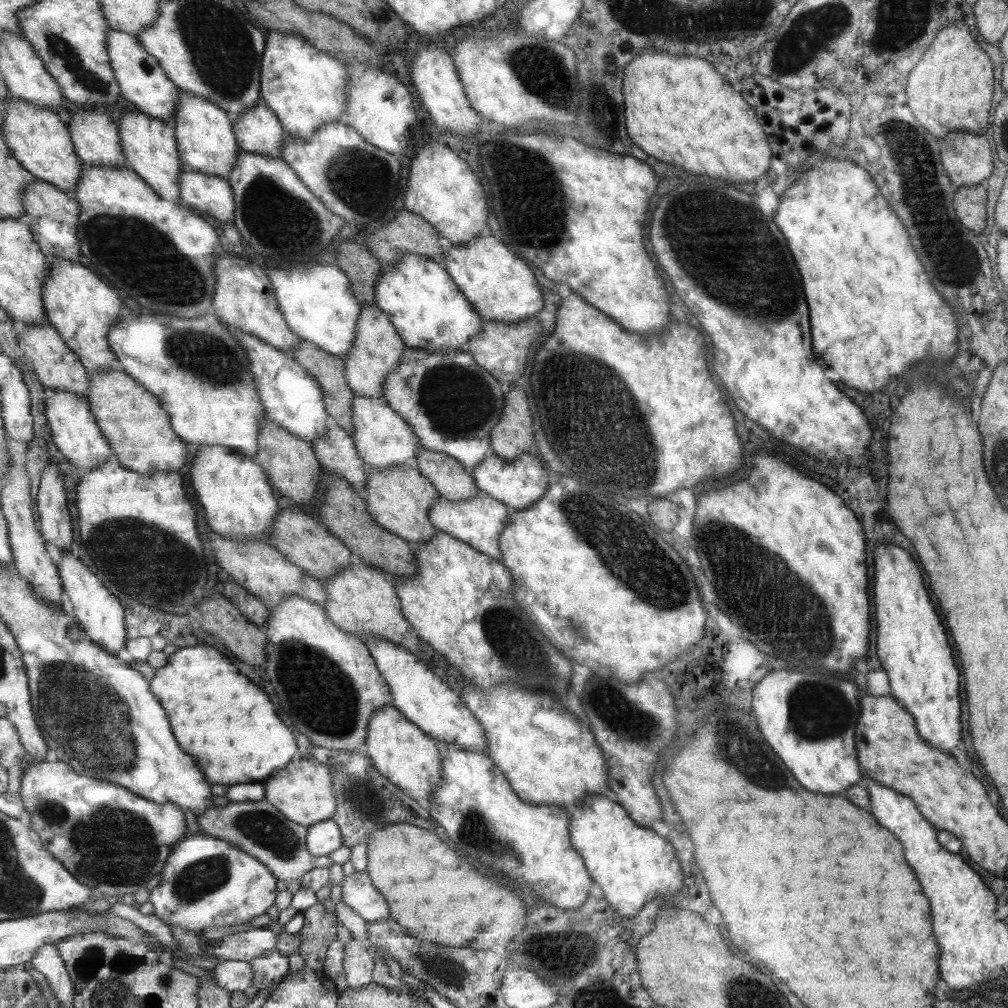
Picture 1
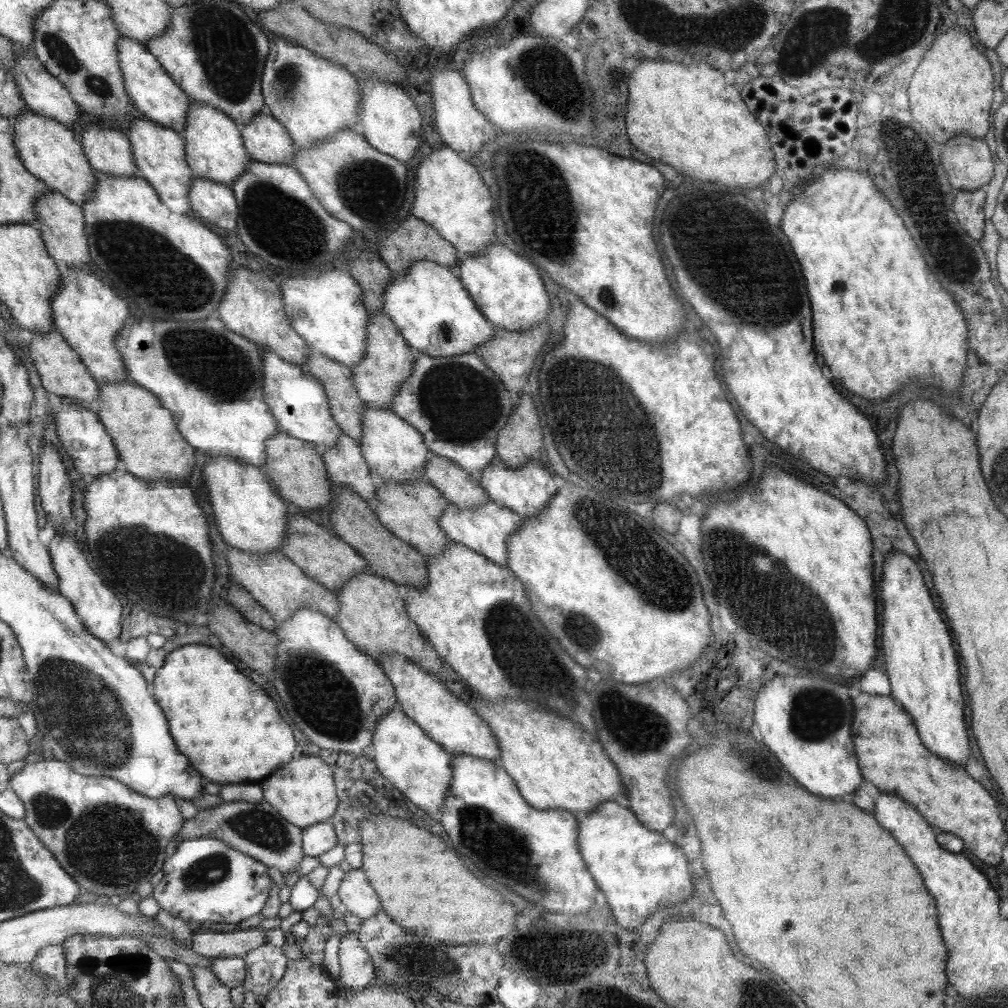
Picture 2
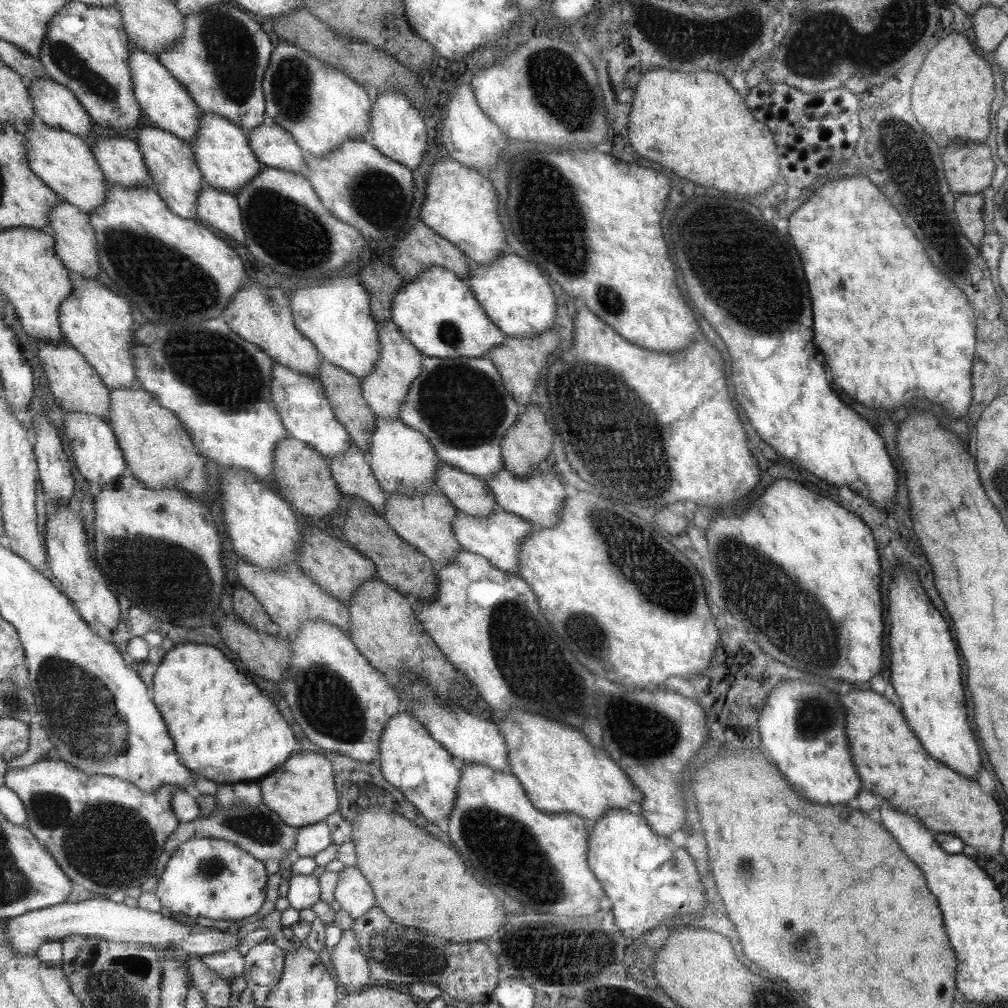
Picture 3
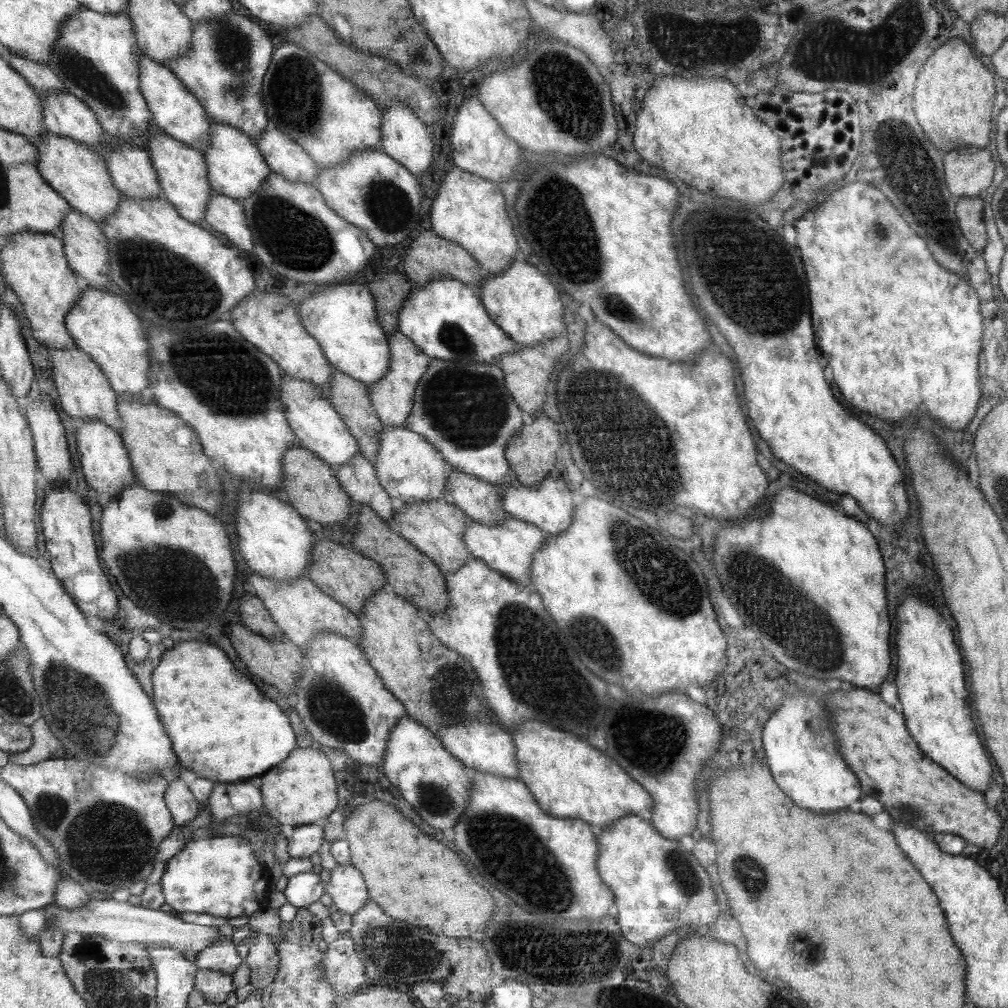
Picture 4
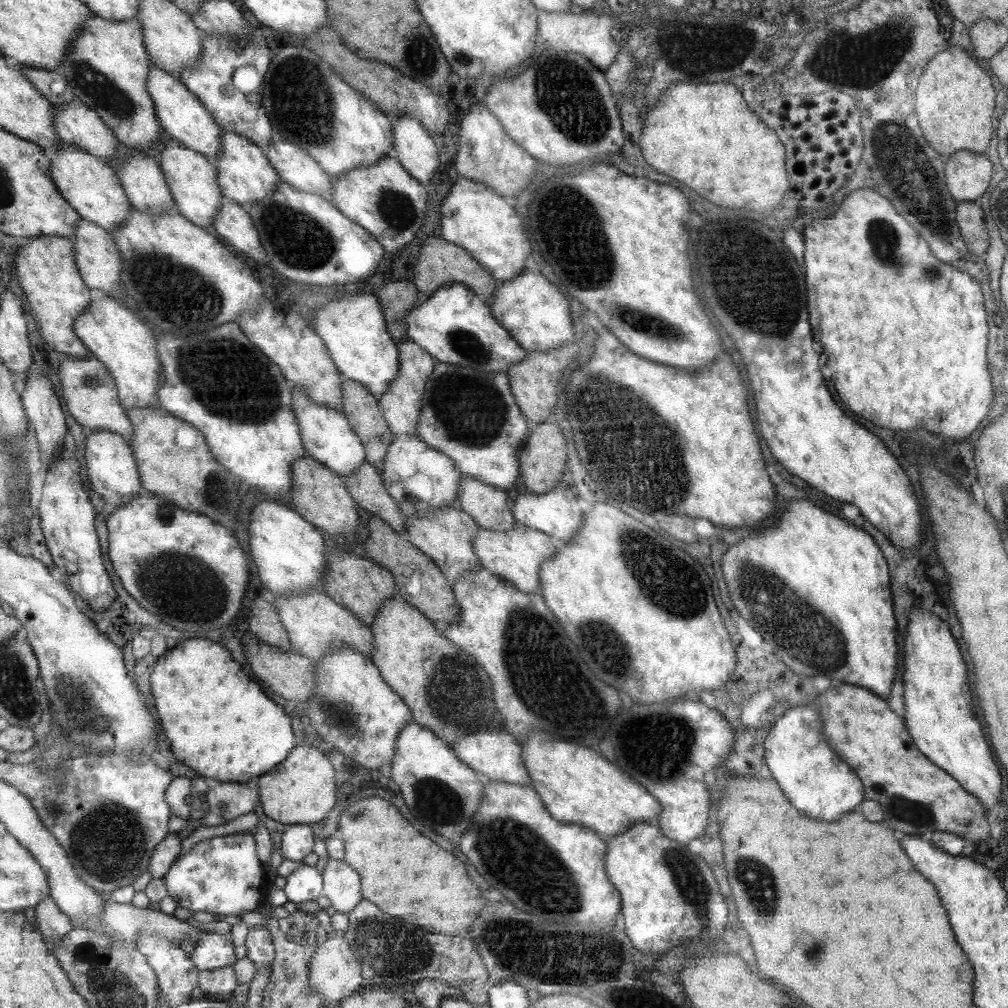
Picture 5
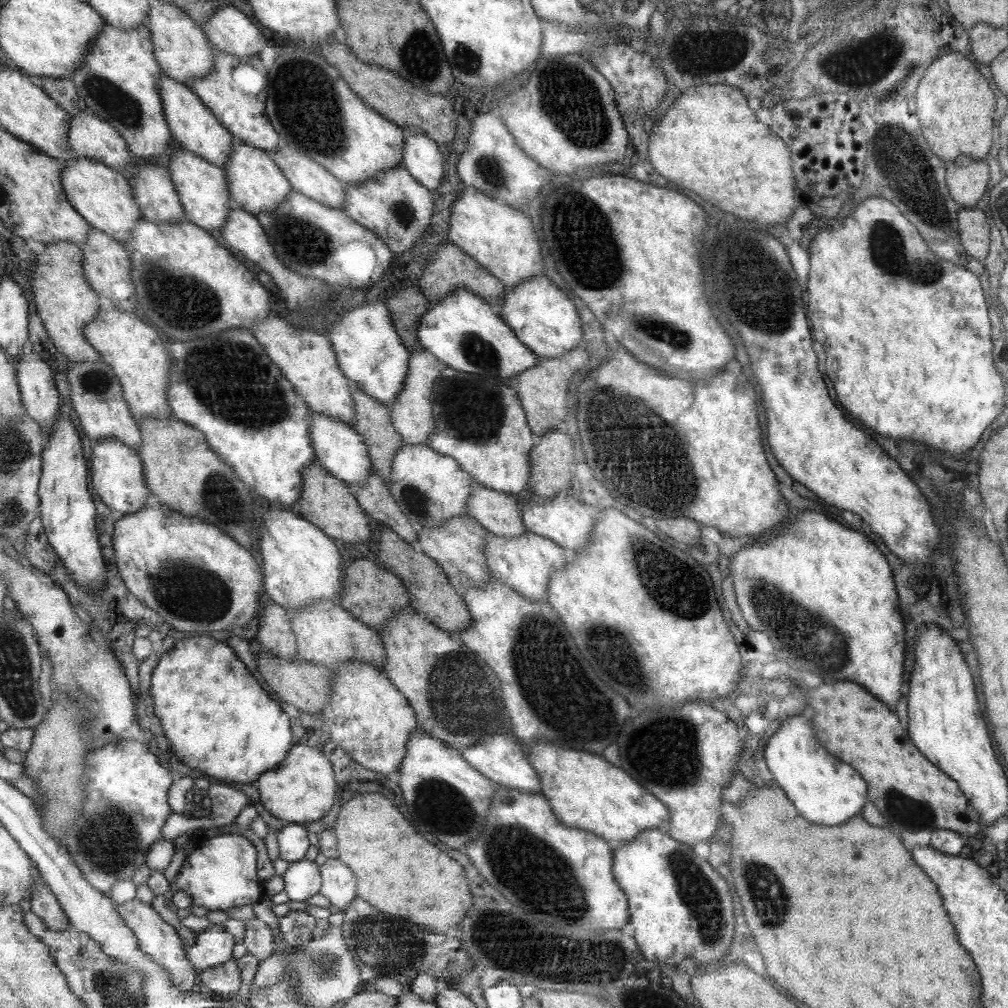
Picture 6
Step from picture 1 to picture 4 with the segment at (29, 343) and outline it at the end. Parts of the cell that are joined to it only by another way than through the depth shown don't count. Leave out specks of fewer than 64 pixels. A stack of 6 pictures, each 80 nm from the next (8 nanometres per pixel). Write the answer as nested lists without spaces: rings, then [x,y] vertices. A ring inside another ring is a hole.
[[[50,349],[53,380],[56,384],[62,410],[77,420],[100,420],[113,429],[121,430],[122,416],[117,410],[117,392],[113,390],[109,378],[101,370],[101,366],[92,360],[92,356],[77,350]]]

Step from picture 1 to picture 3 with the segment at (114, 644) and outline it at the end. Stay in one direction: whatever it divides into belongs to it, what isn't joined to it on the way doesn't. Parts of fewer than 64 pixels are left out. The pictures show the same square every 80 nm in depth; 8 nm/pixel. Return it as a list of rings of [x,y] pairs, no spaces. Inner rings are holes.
[[[74,504],[55,508],[55,514],[49,517],[45,523],[48,566],[60,589],[76,604],[81,616],[84,616],[87,622],[100,622],[111,632],[117,628],[119,620],[121,620],[119,600],[117,600],[115,592],[109,590],[107,580],[103,578],[101,570],[95,564],[93,550],[89,546],[89,536],[87,536],[89,528],[85,526],[83,512],[77,510]]]

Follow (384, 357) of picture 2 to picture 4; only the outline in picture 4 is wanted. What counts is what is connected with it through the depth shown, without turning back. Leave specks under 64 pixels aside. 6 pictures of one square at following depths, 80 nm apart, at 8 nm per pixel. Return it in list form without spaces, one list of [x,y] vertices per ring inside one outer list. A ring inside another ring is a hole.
[[[400,330],[389,334],[388,341],[392,356],[391,361],[389,361],[389,375],[383,377],[379,383],[375,383],[373,387],[369,388],[369,398],[371,398],[380,419],[386,427],[407,429],[409,417],[413,412],[414,404],[412,399],[415,399],[421,379],[429,371],[431,357],[425,354],[419,346]]]

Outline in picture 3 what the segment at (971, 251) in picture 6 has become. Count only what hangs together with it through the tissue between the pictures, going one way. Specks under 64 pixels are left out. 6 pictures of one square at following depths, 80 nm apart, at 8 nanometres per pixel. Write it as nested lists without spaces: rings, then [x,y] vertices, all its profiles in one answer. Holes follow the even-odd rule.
[[[980,193],[961,194],[957,198],[957,220],[961,220],[961,232],[973,246],[978,248],[983,238],[984,220],[981,220],[983,201]]]

